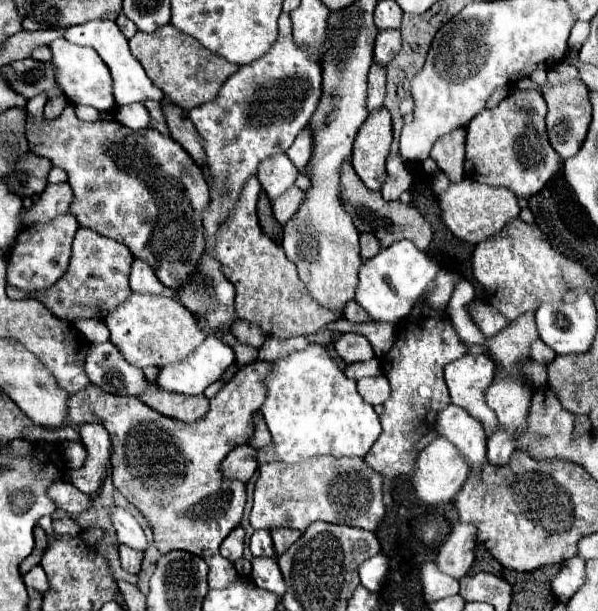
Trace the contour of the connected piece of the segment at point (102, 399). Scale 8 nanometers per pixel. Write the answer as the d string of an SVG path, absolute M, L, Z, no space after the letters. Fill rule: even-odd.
M264 361L242 367L212 399L204 417L184 423L164 417L144 405L138 397L118 397L104 393L96 385L74 393L68 399L68 421L72 425L102 423L116 447L112 461L114 487L148 519L158 551L190 551L208 561L208 585L224 587L238 577L234 565L220 555L222 541L240 525L246 505L246 485L224 477L220 465L224 457L254 435L252 413L264 403L262 379L270 365Z

